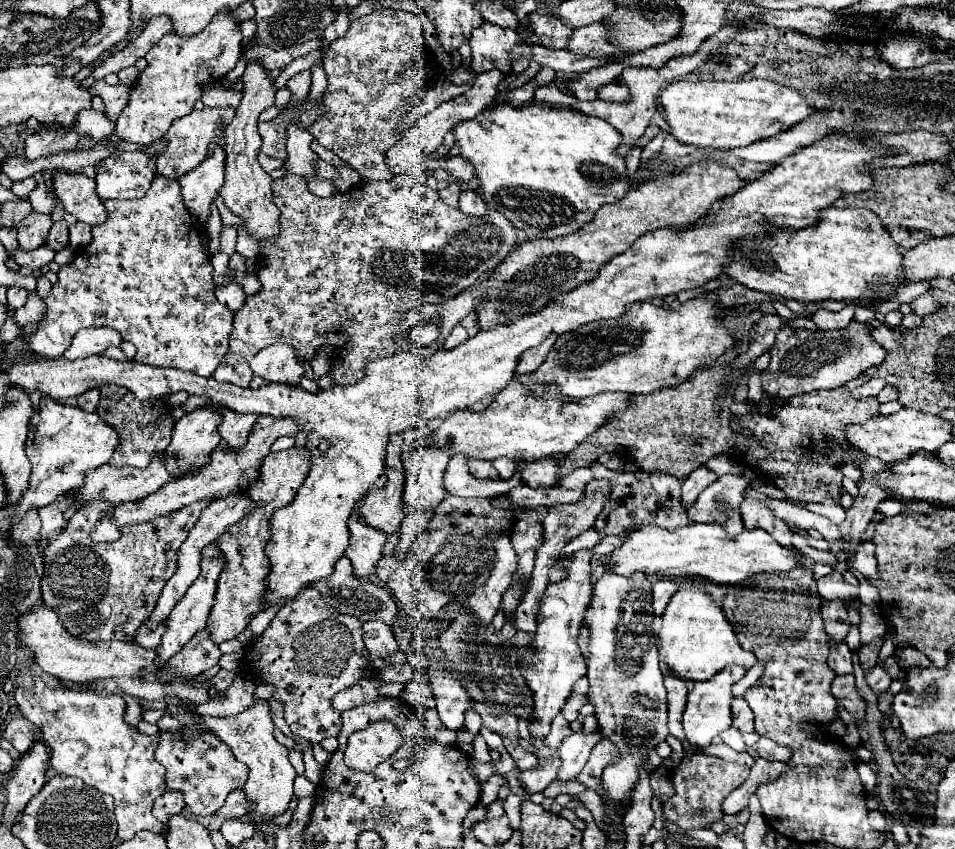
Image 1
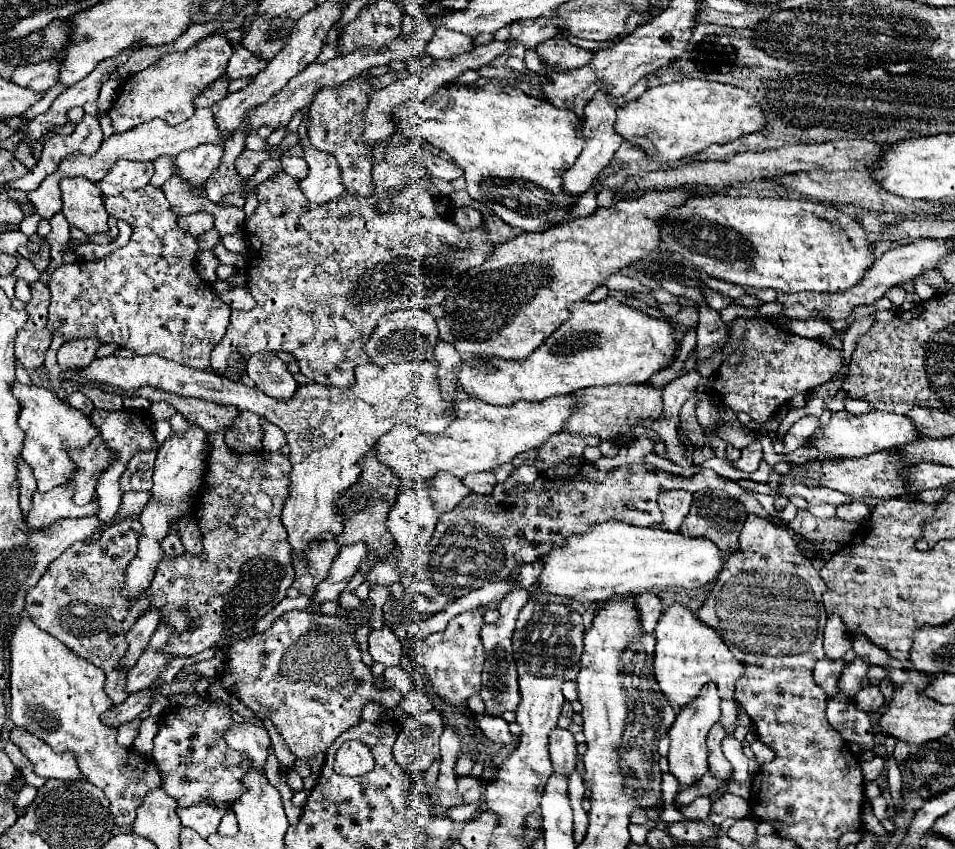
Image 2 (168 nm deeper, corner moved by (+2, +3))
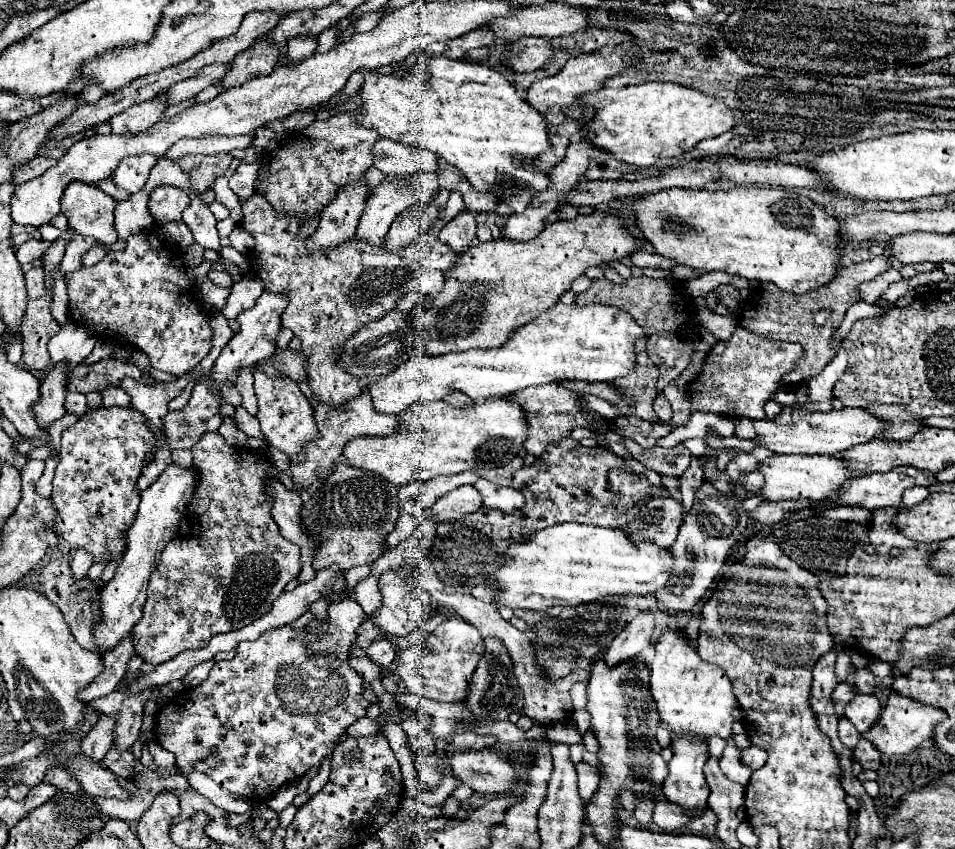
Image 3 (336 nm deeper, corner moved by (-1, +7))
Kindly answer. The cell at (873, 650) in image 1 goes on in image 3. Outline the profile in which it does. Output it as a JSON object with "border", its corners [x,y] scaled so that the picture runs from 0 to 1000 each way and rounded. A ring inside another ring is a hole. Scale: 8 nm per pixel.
{"border":[[[877,804],[877,809],[873,812],[871,816],[871,826],[873,826],[873,833],[875,833],[875,840],[882,845],[884,842],[884,833],[894,823],[896,819],[896,812],[888,804]]]}

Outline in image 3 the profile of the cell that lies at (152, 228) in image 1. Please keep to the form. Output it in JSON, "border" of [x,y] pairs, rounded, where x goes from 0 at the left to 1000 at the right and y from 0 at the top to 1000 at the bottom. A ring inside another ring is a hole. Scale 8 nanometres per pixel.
{"border":[[[146,274],[136,277],[134,279],[134,286],[132,286],[132,293],[128,296],[115,296],[105,310],[96,312],[96,314],[84,314],[82,319],[77,322],[71,322],[67,326],[69,336],[71,336],[71,350],[73,350],[73,371],[75,371],[75,378],[94,388],[103,399],[107,402],[115,402],[115,404],[130,404],[130,406],[138,406],[147,413],[151,413],[155,420],[157,420],[157,428],[161,435],[165,437],[174,437],[174,439],[180,439],[180,442],[193,442],[197,439],[201,432],[205,432],[222,411],[222,397],[224,397],[224,388],[220,385],[220,373],[218,369],[214,366],[214,362],[209,359],[207,355],[207,338],[197,329],[197,322],[195,322],[195,312],[191,307],[191,303],[184,303],[185,296],[182,291],[177,290],[173,284],[163,282],[163,278],[159,274]]]}

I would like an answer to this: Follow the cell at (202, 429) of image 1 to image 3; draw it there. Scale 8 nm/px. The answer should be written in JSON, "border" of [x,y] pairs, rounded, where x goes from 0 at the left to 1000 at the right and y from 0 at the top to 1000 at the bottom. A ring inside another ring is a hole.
{"border":[[[178,545],[165,564],[147,583],[147,597],[142,604],[142,611],[134,625],[134,647],[128,658],[128,663],[121,670],[121,677],[117,684],[107,694],[107,727],[101,731],[98,750],[101,760],[111,769],[121,762],[121,757],[138,743],[138,739],[149,727],[149,715],[153,710],[153,694],[157,675],[163,670],[163,663],[168,661],[168,649],[174,644],[176,637],[184,633],[184,625],[188,621],[188,611],[195,604],[197,592],[201,590],[201,583],[205,578],[207,569],[207,555],[203,550],[195,552],[186,545]]]}

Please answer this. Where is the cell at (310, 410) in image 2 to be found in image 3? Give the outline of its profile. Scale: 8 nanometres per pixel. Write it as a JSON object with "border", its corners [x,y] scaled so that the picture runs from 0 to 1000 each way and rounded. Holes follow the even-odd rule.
{"border":[[[381,456],[379,463],[373,470],[369,470],[369,475],[360,475],[356,484],[348,484],[348,479],[335,479],[335,475],[331,475],[331,479],[327,482],[329,482],[329,494],[331,494],[335,515],[318,524],[318,536],[314,536],[314,541],[304,541],[304,555],[306,555],[306,567],[310,571],[310,578],[323,578],[327,576],[329,569],[339,569],[346,555],[350,555],[354,541],[360,534],[360,524],[364,519],[373,515],[381,515],[381,512],[402,515],[402,512],[415,510],[417,505],[417,489],[402,489],[394,484],[385,456]]]}

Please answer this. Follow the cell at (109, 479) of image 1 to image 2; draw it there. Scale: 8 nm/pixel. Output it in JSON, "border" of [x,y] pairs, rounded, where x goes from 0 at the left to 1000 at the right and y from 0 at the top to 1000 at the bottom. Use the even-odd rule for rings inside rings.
{"border":[[[62,571],[49,581],[37,578],[35,597],[30,607],[26,607],[26,618],[32,625],[43,625],[62,611],[99,607],[102,590],[93,592],[93,597],[81,597],[74,583],[76,583],[76,576],[72,571]]]}

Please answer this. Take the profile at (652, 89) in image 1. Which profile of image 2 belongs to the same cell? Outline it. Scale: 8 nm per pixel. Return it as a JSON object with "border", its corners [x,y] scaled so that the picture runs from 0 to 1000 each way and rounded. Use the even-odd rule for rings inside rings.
{"border":[[[627,107],[623,112],[623,117],[619,121],[615,121],[615,126],[613,126],[613,154],[608,154],[608,161],[615,164],[615,168],[613,168],[608,183],[604,185],[604,192],[590,206],[590,225],[598,232],[596,234],[598,239],[617,223],[619,213],[629,206],[634,194],[638,194],[638,190],[642,187],[642,180],[646,178],[646,173],[652,168],[650,159],[646,159],[642,154],[642,140],[644,140],[642,121],[631,107]]]}

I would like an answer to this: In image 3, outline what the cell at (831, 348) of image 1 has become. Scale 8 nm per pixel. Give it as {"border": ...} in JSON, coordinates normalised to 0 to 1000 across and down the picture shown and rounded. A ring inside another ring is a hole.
{"border":[[[773,383],[762,402],[752,402],[752,406],[741,416],[733,442],[720,453],[725,484],[743,484],[762,489],[766,494],[771,489],[800,494],[802,472],[806,472],[808,465],[817,461],[821,442],[834,432],[840,418],[842,411],[838,404],[800,399]]]}

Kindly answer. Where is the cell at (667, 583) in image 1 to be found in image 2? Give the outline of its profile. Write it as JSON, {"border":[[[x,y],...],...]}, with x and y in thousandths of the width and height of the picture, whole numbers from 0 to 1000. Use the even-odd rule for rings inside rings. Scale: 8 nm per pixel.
{"border":[[[675,698],[675,701],[669,701],[665,706],[665,715],[669,720],[669,731],[671,731],[671,741],[673,746],[684,746],[686,736],[688,736],[688,729],[694,720],[694,713],[692,713],[692,706],[684,698]]]}

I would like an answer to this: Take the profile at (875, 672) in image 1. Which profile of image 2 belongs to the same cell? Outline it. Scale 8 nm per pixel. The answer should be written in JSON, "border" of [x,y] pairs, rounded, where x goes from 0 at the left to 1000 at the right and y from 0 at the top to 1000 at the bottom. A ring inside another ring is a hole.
{"border":[[[916,807],[904,809],[904,812],[893,821],[893,826],[895,826],[895,833],[902,835],[902,837],[906,837],[906,840],[918,840],[918,837],[923,837],[925,830],[927,830],[927,823],[925,823],[920,809],[916,809]]]}

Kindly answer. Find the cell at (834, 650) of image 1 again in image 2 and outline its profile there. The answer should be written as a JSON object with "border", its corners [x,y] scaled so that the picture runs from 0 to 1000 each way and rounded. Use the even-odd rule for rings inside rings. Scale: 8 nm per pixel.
{"border":[[[858,779],[853,783],[853,793],[851,793],[851,800],[855,807],[862,809],[866,823],[874,821],[876,819],[876,800],[881,797],[881,790],[883,790],[883,779]]]}

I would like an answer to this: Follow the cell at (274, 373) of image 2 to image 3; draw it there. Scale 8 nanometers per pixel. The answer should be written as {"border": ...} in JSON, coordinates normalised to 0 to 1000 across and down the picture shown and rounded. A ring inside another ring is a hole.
{"border":[[[272,428],[264,432],[264,439],[266,439],[266,458],[270,465],[270,496],[272,496],[274,510],[281,517],[281,524],[297,531],[299,536],[312,536],[318,522],[333,515],[325,472],[316,465],[316,461],[312,458],[312,451],[299,442],[283,444],[274,437]]]}

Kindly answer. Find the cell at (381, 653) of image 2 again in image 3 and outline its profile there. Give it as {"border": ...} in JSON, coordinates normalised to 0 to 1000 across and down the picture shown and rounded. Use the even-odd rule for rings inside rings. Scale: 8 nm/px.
{"border":[[[404,750],[394,753],[394,755],[383,764],[383,769],[385,769],[385,774],[387,774],[392,781],[396,781],[396,783],[400,783],[400,786],[410,783],[413,776],[415,776],[415,764],[413,764],[410,755],[404,753]]]}

